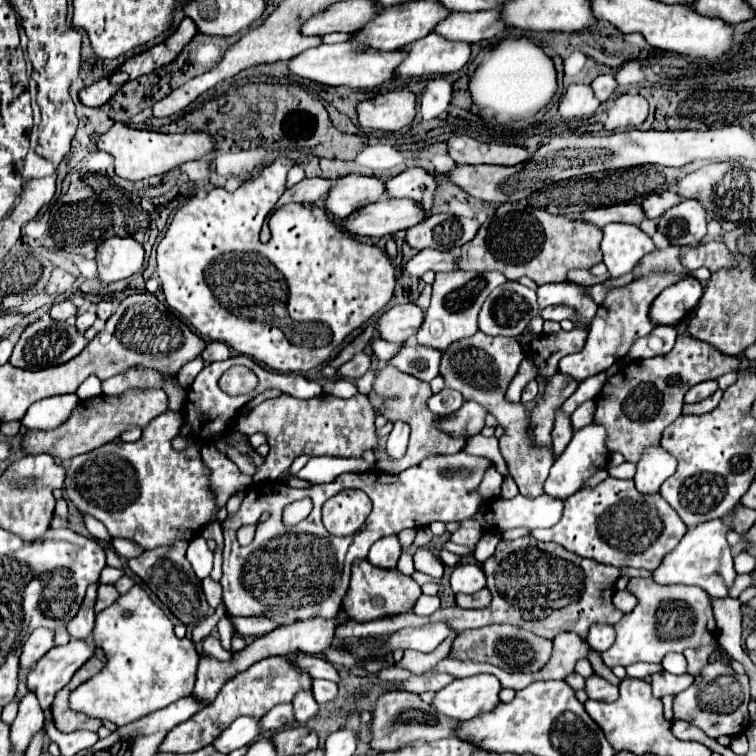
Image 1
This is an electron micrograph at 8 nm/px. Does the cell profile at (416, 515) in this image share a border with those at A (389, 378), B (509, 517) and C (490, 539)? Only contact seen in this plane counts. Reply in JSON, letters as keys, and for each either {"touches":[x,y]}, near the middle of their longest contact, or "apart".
{"A":{"touches":[416,463]},"B":{"touches":[475,512]},"C":"apart"}

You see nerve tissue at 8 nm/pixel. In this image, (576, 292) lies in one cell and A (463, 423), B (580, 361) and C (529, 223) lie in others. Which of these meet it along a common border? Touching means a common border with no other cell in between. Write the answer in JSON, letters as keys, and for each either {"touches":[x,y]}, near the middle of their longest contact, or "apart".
{"A":"apart","B":{"touches":[594,317]},"C":{"touches":[552,283]}}

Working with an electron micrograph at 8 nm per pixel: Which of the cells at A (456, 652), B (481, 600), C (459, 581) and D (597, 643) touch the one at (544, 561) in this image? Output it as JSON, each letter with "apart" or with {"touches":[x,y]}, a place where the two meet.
{"A":{"touches":[509,625]},"B":{"touches":[478,608]},"C":{"touches":[484,575]},"D":{"touches":[596,623]}}

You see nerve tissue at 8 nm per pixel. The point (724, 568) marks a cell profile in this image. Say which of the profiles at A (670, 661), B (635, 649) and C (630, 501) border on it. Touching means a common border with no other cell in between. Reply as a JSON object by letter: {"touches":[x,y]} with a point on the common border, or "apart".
{"A":"apart","B":{"touches":[684,584]},"C":{"touches":[671,550]}}

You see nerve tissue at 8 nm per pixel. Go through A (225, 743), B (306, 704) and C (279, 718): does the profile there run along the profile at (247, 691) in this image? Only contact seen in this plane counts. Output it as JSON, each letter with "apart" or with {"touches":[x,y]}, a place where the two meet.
{"A":{"touches":[233,721]},"B":{"touches":[298,692]},"C":{"touches":[275,705]}}

